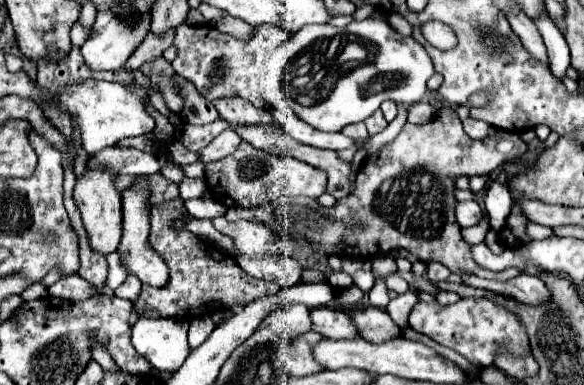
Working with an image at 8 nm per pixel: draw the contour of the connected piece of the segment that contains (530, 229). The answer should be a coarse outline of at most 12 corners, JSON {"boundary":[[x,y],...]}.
{"boundary":[[528,222],[526,233],[532,240],[552,236],[552,229]]}

